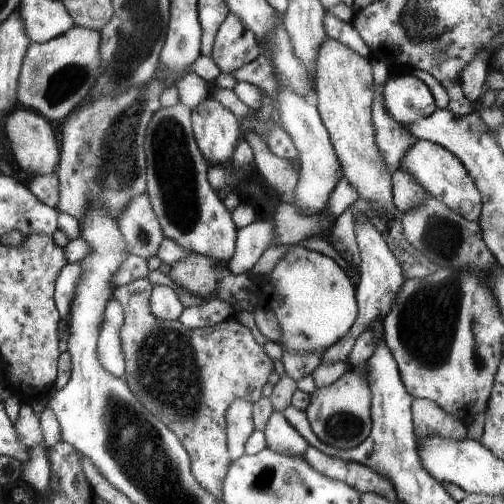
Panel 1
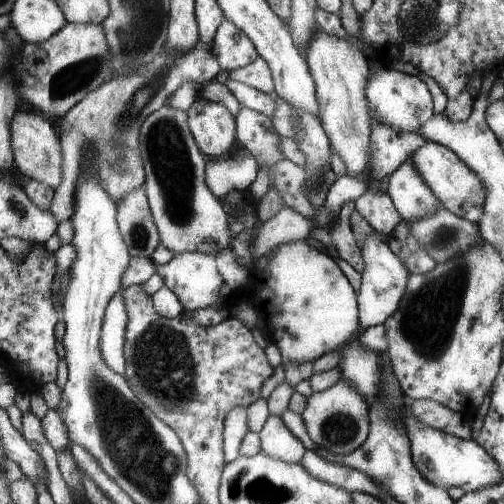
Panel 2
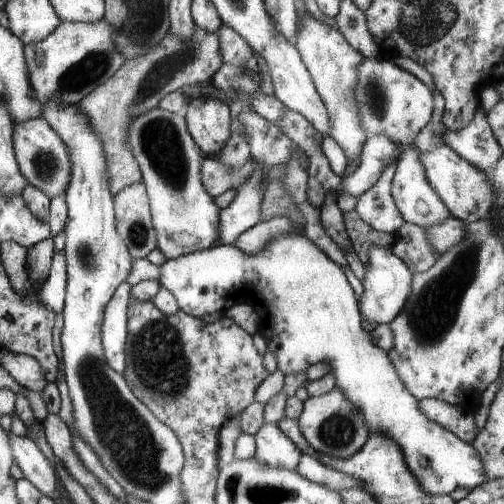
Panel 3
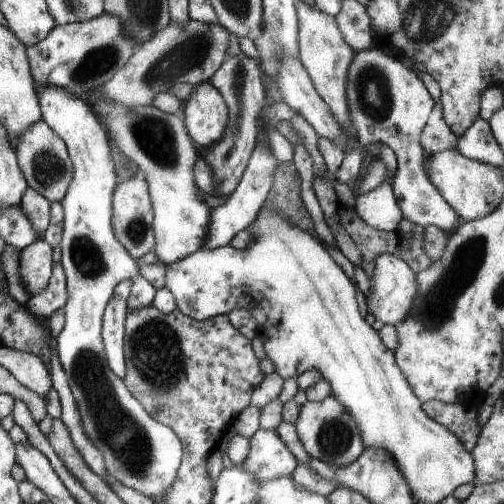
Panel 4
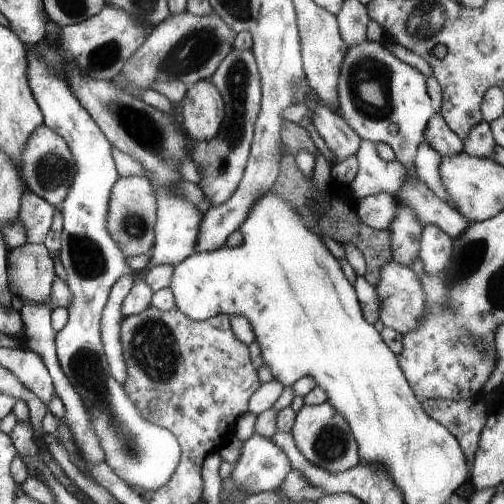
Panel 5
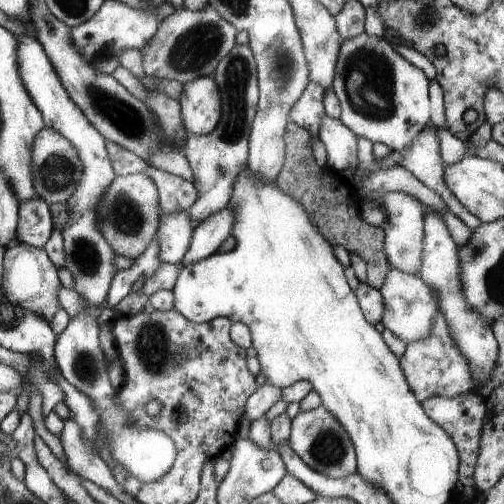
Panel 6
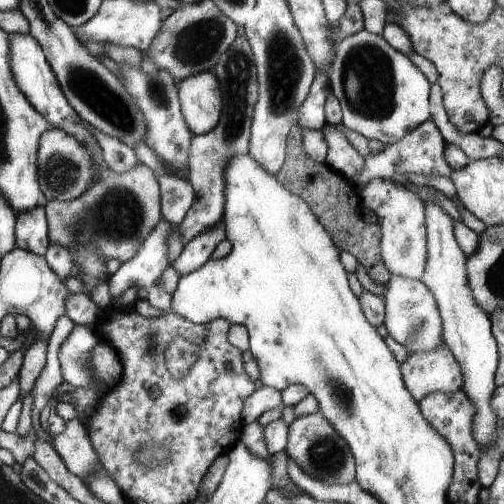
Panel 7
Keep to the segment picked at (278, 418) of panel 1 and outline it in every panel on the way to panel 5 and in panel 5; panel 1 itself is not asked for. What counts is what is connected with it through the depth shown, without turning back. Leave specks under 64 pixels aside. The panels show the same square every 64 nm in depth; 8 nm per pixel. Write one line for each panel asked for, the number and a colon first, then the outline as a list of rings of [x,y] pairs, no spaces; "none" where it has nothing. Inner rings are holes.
2: [[[279,416],[267,418],[267,422],[263,424],[263,428],[259,432],[259,438],[261,438],[259,452],[269,454],[277,460],[297,464],[301,460],[301,456],[305,454],[303,444],[291,434],[291,430],[285,428],[285,424]]]
3: [[[277,422],[263,424],[253,438],[255,438],[255,454],[253,454],[255,460],[287,470],[297,468],[303,454],[291,440],[287,440],[287,436],[279,430]]]
4: [[[259,428],[249,438],[249,452],[241,462],[243,470],[255,474],[257,480],[271,480],[275,476],[289,476],[297,466],[297,458],[289,446],[283,444],[275,430]]]
5: [[[253,434],[243,442],[241,454],[231,470],[231,478],[237,482],[237,486],[243,486],[245,494],[253,496],[281,486],[289,472],[291,464],[281,448],[277,448],[271,438]]]

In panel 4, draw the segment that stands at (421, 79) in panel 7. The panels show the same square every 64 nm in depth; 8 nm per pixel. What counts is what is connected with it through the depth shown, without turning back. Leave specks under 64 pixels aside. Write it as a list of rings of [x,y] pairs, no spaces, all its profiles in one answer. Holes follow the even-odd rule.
[[[379,46],[359,50],[349,62],[345,100],[349,106],[351,124],[357,130],[357,150],[347,154],[339,170],[333,174],[337,182],[349,184],[349,180],[355,180],[361,168],[363,148],[371,142],[383,142],[383,146],[389,146],[389,150],[393,150],[397,158],[395,176],[391,178],[391,190],[395,196],[395,204],[403,214],[403,220],[411,222],[413,226],[421,226],[423,230],[437,228],[439,232],[455,232],[461,224],[459,216],[437,194],[423,170],[423,148],[419,144],[419,136],[435,104],[427,88],[423,86],[423,80],[413,70],[403,66],[399,58],[383,54]]]

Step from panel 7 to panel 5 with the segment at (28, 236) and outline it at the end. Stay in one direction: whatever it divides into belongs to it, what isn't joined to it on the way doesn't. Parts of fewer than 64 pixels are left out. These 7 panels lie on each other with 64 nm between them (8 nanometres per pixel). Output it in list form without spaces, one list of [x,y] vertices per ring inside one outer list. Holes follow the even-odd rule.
[[[25,192],[25,196],[21,198],[19,218],[25,224],[25,230],[29,232],[29,244],[45,242],[47,230],[53,220],[53,212],[55,208],[51,208],[49,202],[45,202],[33,192]]]

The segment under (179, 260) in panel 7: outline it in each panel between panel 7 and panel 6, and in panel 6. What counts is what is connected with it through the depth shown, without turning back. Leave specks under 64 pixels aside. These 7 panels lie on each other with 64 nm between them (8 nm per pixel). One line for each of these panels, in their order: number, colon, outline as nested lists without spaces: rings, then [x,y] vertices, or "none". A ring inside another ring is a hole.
6: [[[231,204],[205,216],[205,220],[201,220],[195,226],[189,246],[187,246],[185,256],[181,258],[179,266],[187,266],[189,262],[197,262],[197,260],[207,258],[209,254],[215,254],[217,248],[221,246],[221,242],[231,236],[233,220],[235,220],[235,214],[233,214]]]

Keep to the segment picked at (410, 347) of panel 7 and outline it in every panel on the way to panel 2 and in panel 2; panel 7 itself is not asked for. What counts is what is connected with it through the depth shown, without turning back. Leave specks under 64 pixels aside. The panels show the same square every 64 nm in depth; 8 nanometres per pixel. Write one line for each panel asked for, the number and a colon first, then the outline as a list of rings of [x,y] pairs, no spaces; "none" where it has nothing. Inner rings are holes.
2: [[[369,234],[363,244],[361,244],[361,260],[363,260],[363,270],[361,270],[361,286],[357,292],[357,334],[361,328],[371,328],[371,326],[383,326],[387,318],[391,318],[393,310],[397,310],[399,300],[403,298],[405,284],[409,278],[409,272],[401,264],[401,260],[387,248],[387,244],[377,238],[375,234]]]
3: [[[373,246],[367,252],[367,266],[365,266],[365,274],[363,274],[363,294],[359,298],[359,314],[363,318],[363,322],[367,324],[389,324],[399,312],[401,306],[405,302],[405,298],[409,296],[411,290],[411,272],[407,270],[405,262],[399,260],[391,250],[381,248],[381,246]]]
4: [[[379,254],[375,256],[375,268],[371,276],[367,276],[367,280],[369,280],[369,294],[365,296],[367,314],[371,314],[375,320],[389,324],[389,326],[395,326],[397,322],[405,320],[413,306],[411,302],[417,290],[415,274],[411,272],[411,268],[393,254]]]
5: [[[389,260],[387,264],[381,266],[377,284],[373,288],[375,288],[375,294],[379,298],[377,316],[379,316],[379,320],[383,324],[383,328],[391,328],[401,336],[401,334],[405,334],[409,330],[415,330],[421,324],[421,318],[425,316],[425,306],[423,306],[425,298],[423,298],[421,282],[415,276],[415,272],[411,272],[411,268]]]
6: [[[389,268],[385,274],[385,280],[379,288],[379,294],[383,298],[381,324],[385,330],[389,330],[397,338],[401,338],[405,344],[429,336],[431,320],[433,320],[433,314],[437,308],[435,308],[435,300],[431,296],[431,290],[421,282],[419,276],[401,272],[397,268]]]

